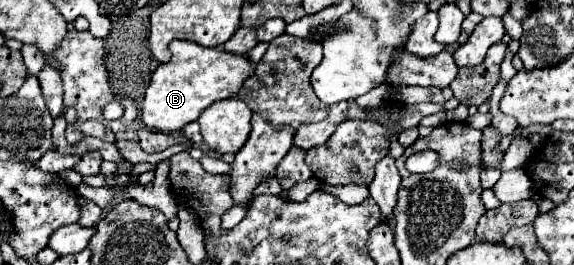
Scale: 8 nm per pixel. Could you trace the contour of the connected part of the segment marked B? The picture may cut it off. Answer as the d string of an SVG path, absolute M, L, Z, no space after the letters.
M173 40L169 50L171 60L157 66L143 98L141 120L151 130L167 134L183 130L185 124L197 120L199 114L213 102L235 96L253 72L247 56L229 54L219 48L205 48L189 40Z

